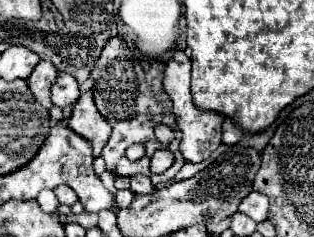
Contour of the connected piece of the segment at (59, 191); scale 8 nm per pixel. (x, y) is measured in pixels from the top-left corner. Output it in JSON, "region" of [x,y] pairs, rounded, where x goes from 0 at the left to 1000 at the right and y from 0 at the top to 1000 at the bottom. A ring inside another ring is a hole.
{"region":[[[188,781],[188,789],[175,789],[169,797],[169,814],[182,823],[182,840],[188,840],[188,857],[207,857],[207,865],[232,865],[239,848],[245,848],[245,823],[226,806],[226,789],[213,789],[213,781]]]}

